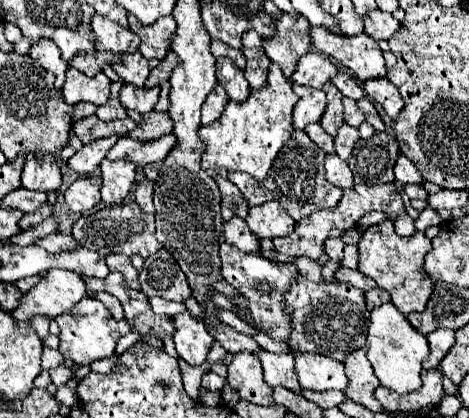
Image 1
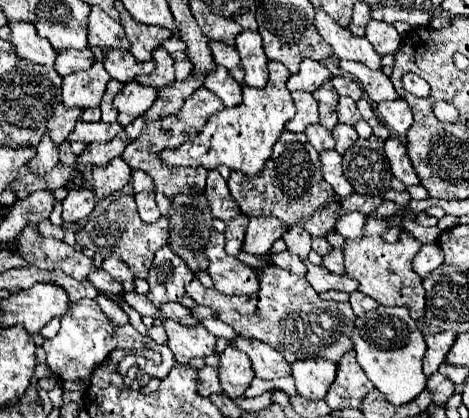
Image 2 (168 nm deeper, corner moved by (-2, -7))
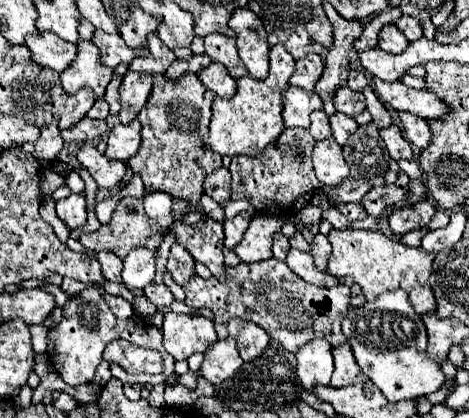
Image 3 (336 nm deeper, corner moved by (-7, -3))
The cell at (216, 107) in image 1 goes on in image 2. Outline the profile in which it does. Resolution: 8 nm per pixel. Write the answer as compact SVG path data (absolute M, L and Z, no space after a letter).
M198 88L192 96L186 98L184 106L180 108L178 114L174 116L166 116L162 120L154 120L150 124L146 124L146 128L142 130L142 134L138 138L134 138L122 158L126 160L126 164L132 170L144 170L152 182L154 182L154 192L164 194L166 198L174 198L178 192L194 192L194 190L204 190L204 182L208 176L208 170L205 167L199 166L198 168L176 168L176 166L168 166L162 158L160 152L164 152L166 148L178 148L180 144L194 140L198 136L198 132L204 128L208 116L220 112L224 108L222 102L218 102L218 98L210 92L206 92L206 88Z

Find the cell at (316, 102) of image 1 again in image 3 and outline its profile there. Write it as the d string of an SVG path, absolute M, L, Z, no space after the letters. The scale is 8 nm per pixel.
M289 86L287 92L283 94L283 120L287 128L293 128L293 126L309 128L311 112L321 108L323 108L323 102L315 92Z

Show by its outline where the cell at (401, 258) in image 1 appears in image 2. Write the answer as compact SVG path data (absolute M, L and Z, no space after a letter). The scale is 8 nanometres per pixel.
M368 218L362 230L362 238L344 240L342 252L346 262L346 274L358 282L358 290L370 298L374 298L382 306L406 306L414 320L424 316L424 288L422 278L412 268L412 258L420 250L420 242L400 234L400 240L388 244L380 238L380 234L388 228L388 218Z

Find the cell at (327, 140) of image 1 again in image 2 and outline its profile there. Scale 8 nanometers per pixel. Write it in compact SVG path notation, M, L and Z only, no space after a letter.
M312 124L310 128L304 130L304 134L308 136L308 142L310 142L318 152L322 152L322 150L332 150L332 148L334 148L334 138L332 138L332 134L330 134L326 128L322 128L320 124Z

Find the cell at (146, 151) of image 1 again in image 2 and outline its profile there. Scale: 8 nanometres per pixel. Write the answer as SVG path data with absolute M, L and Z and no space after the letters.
M276 60L268 62L268 71L269 80L264 88L242 86L242 102L238 106L224 108L222 112L212 114L200 136L196 136L192 142L184 142L176 150L164 150L162 160L170 166L198 168L202 164L208 170L224 164L230 170L242 170L246 176L256 176L258 172L262 172L266 160L270 158L272 146L284 132L284 124L296 114L290 92L286 88L290 72Z

